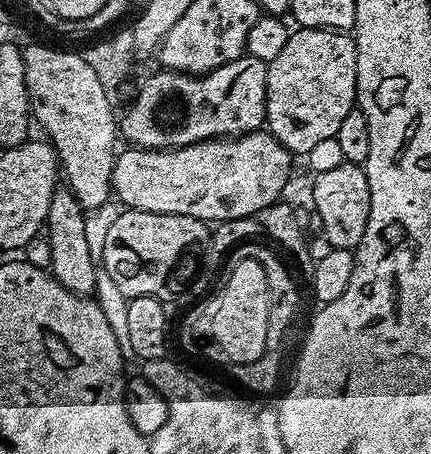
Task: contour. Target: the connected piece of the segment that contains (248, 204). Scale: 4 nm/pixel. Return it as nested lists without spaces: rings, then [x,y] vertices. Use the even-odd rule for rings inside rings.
[[[264,129],[254,130],[252,134],[208,138],[206,142],[181,146],[177,150],[125,149],[118,153],[117,162],[113,165],[113,194],[122,202],[122,207],[143,212],[195,216],[206,224],[251,218],[272,202],[278,201],[284,195],[281,193],[289,182],[289,173],[295,162],[289,149]]]

